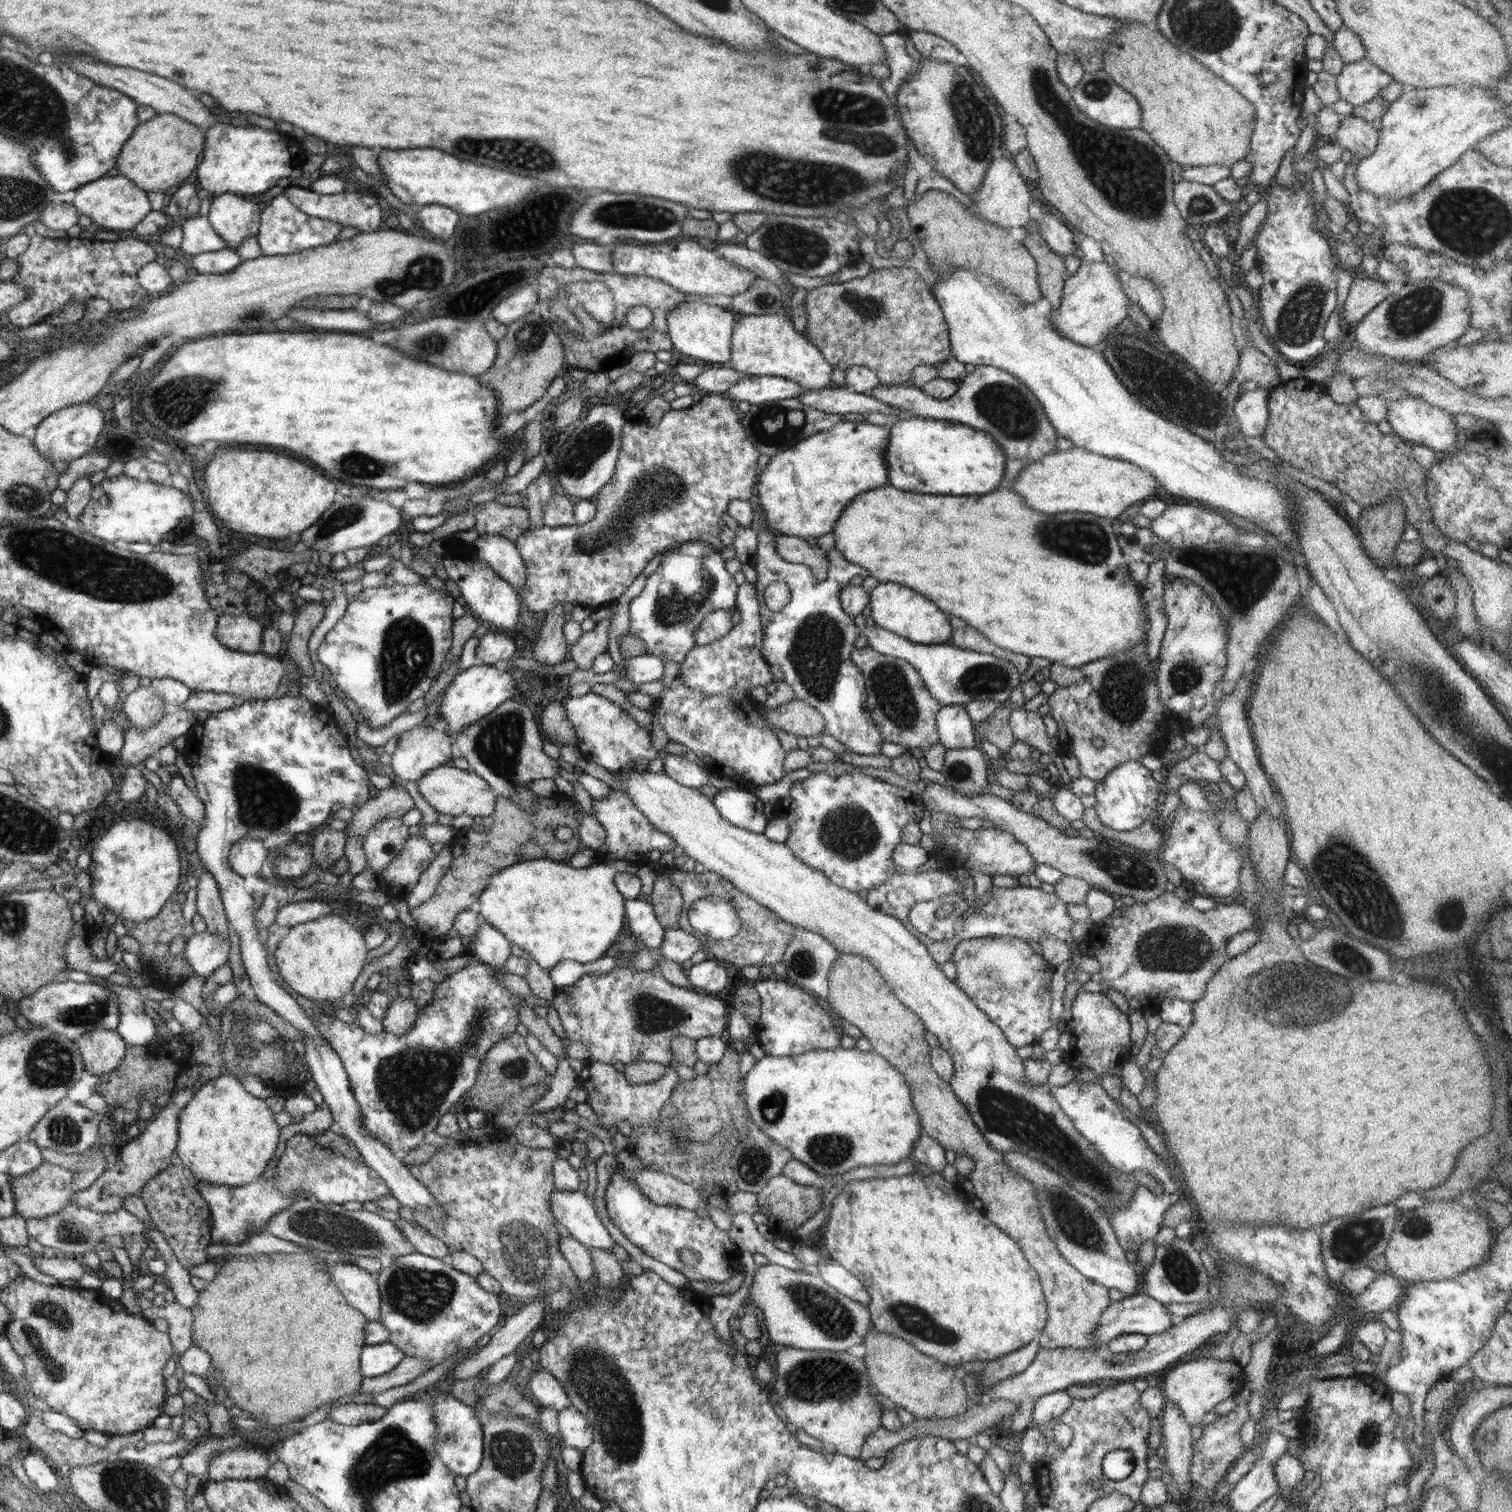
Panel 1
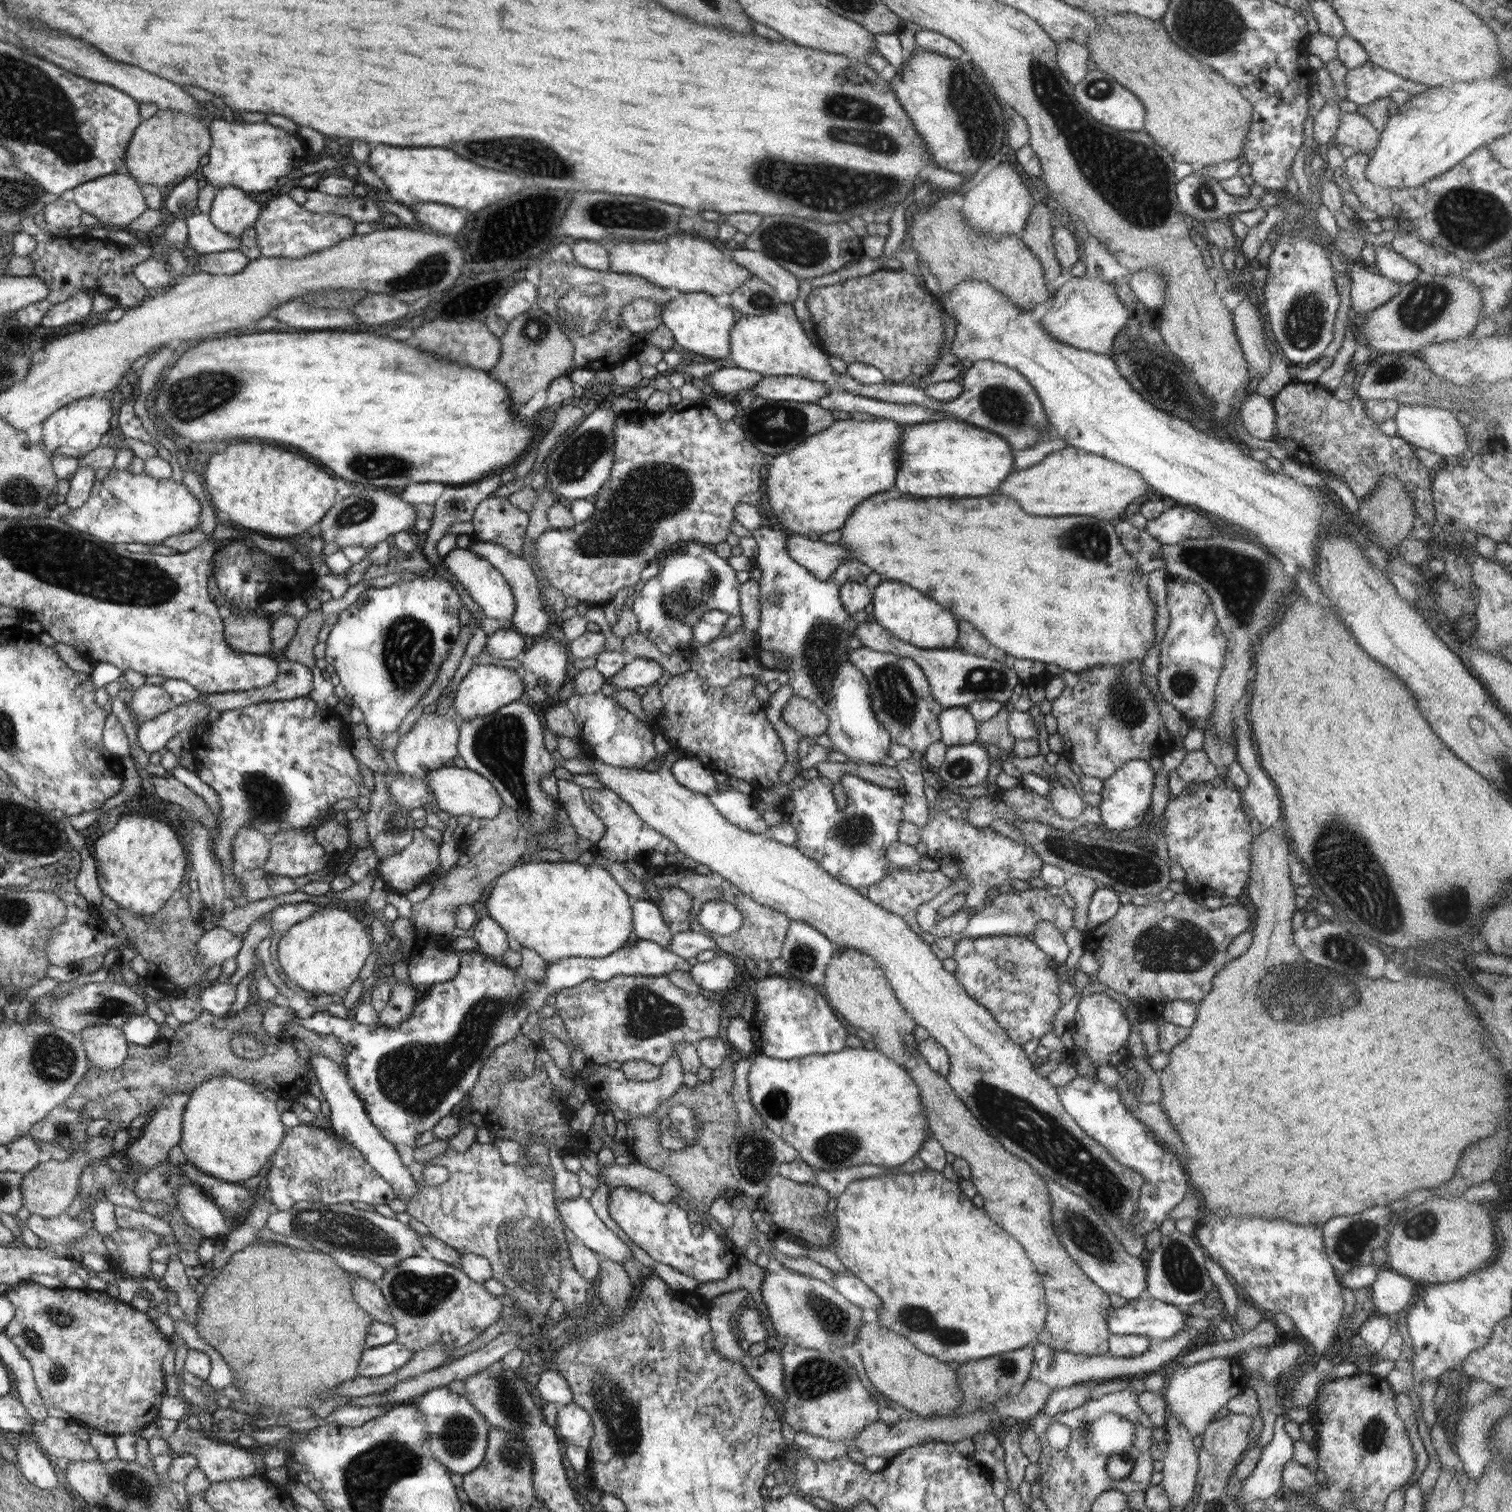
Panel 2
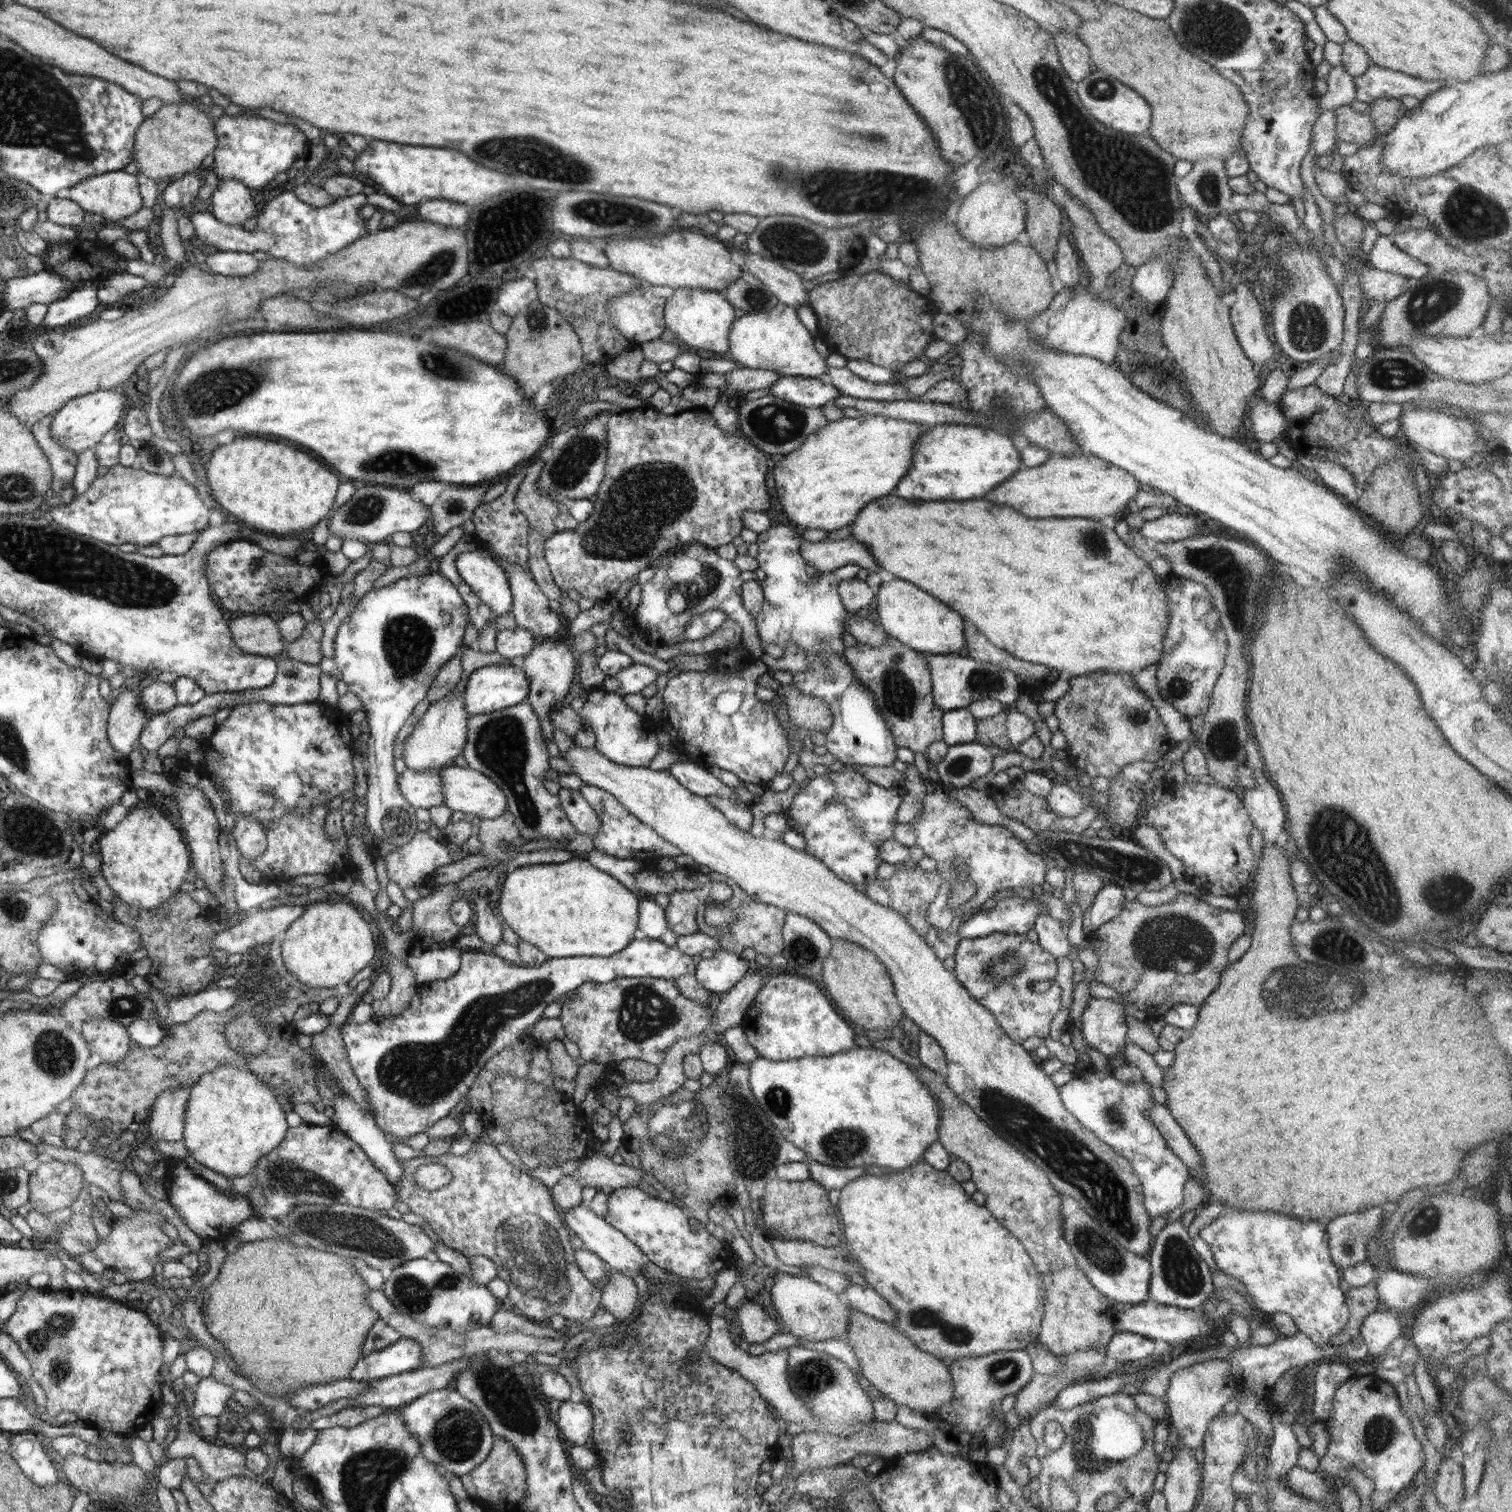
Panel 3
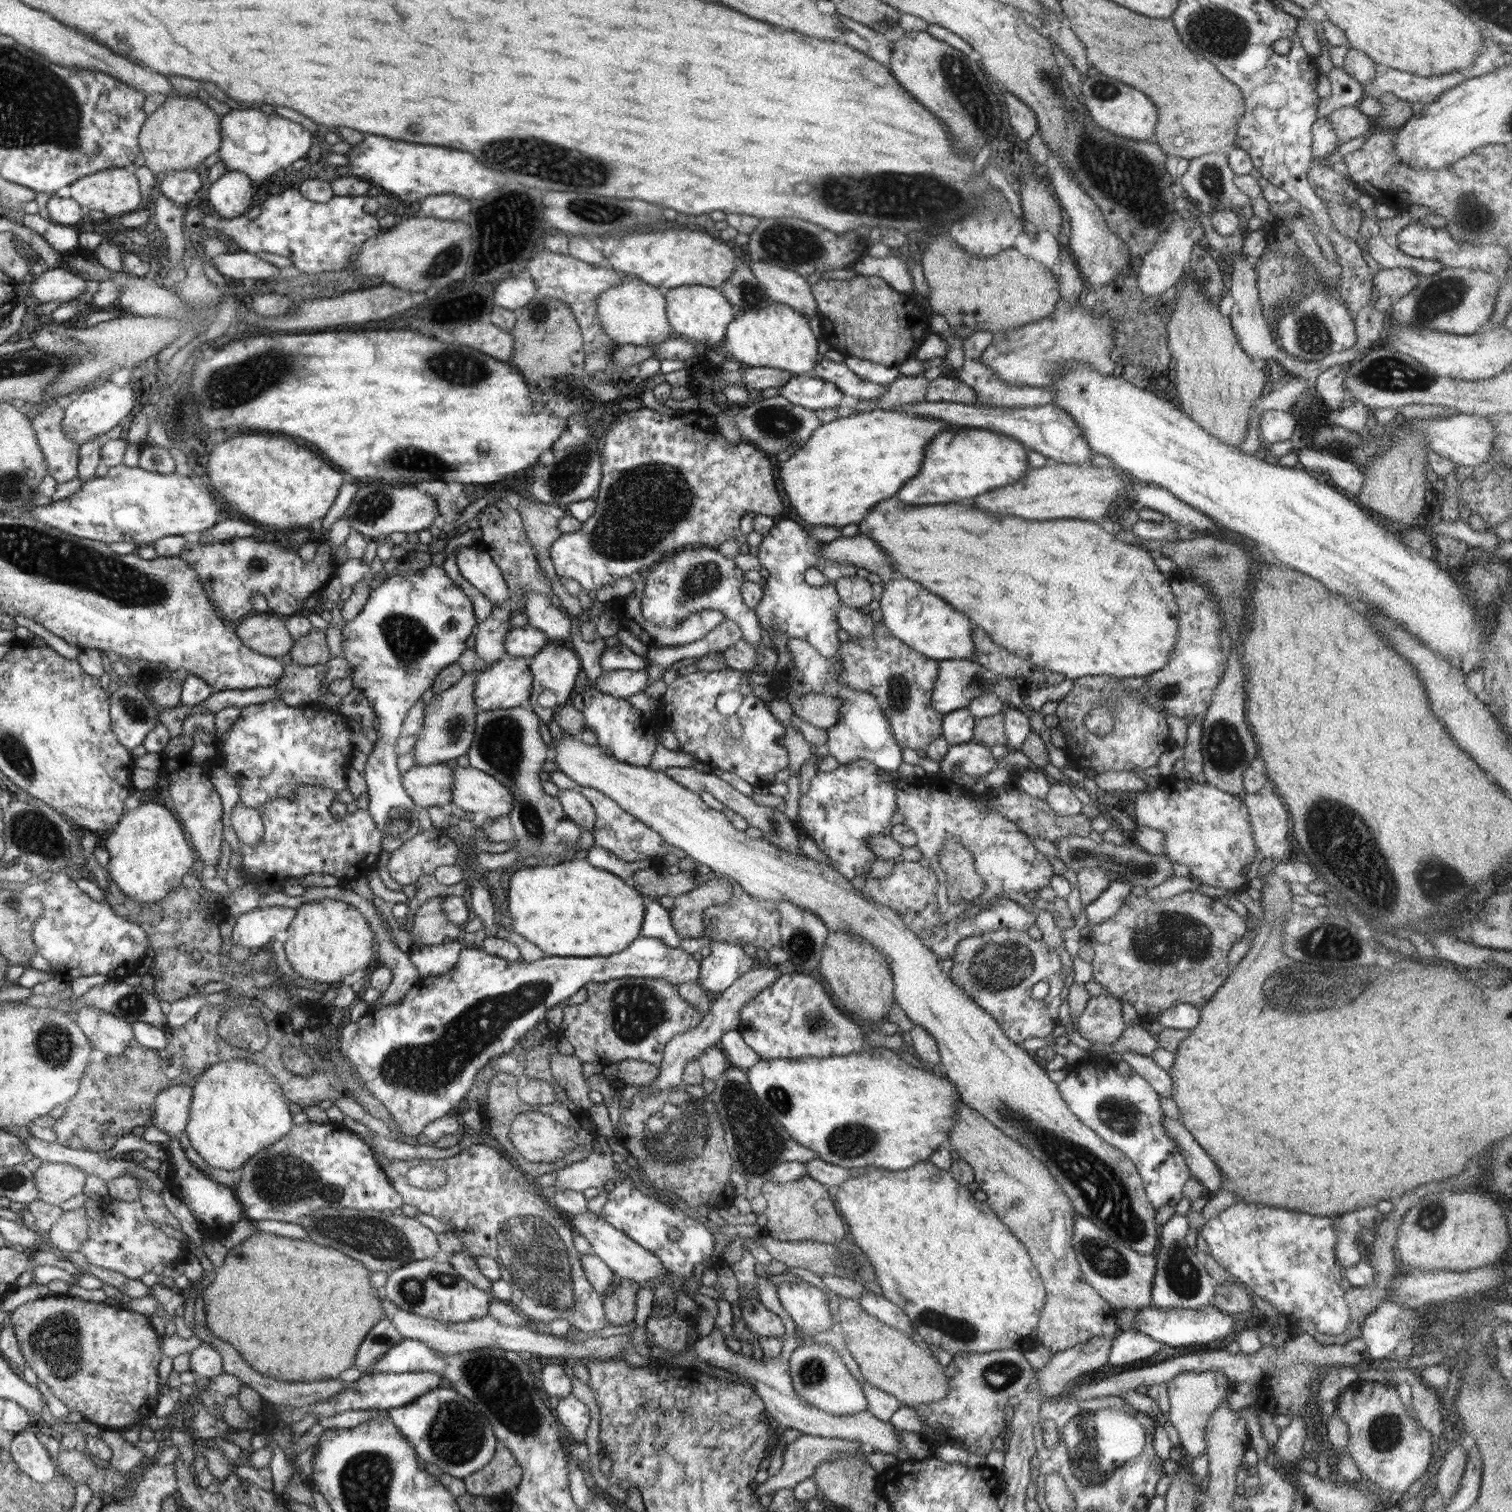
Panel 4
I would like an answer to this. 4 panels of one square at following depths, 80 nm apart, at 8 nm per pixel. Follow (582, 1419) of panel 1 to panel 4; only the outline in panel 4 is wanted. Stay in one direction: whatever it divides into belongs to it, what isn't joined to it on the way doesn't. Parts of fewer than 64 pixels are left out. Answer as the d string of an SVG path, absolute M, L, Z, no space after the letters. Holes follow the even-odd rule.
M574 1395L559 1399L556 1406L556 1416L560 1419L560 1424L564 1424L567 1438L574 1438L576 1442L582 1442L586 1438L588 1422L590 1422L590 1410L584 1402L580 1402Z

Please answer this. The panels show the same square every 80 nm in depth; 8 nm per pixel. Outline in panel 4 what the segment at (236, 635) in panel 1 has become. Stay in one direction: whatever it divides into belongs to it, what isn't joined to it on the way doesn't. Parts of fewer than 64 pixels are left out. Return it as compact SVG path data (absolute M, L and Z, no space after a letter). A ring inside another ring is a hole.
M270 613L254 614L237 623L240 641L255 652L277 659L289 654L296 640L292 639L286 620Z

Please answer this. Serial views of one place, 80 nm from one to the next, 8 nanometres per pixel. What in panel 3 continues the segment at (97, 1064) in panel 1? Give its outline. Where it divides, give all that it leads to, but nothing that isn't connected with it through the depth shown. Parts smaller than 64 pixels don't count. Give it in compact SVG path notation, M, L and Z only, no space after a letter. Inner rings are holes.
M89 1018L78 1029L91 1045L93 1052L102 1057L103 1063L114 1065L128 1055L132 1040L123 1024L113 1019Z

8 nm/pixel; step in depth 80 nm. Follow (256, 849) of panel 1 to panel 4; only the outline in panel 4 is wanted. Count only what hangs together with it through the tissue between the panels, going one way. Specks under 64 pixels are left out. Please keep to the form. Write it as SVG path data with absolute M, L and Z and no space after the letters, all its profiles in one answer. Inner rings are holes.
M238 801L230 818L241 844L256 846L261 842L265 833L262 811L248 808Z

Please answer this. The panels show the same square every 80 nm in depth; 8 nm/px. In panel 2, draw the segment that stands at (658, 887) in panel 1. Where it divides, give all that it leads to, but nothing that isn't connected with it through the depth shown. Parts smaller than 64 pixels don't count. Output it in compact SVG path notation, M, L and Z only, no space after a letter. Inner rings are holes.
M680 887L660 888L658 890L658 894L660 894L661 902L658 903L656 901L656 903L660 907L663 921L668 925L668 928L670 928L673 933L690 931L688 913L690 912L690 908L692 906L692 897Z

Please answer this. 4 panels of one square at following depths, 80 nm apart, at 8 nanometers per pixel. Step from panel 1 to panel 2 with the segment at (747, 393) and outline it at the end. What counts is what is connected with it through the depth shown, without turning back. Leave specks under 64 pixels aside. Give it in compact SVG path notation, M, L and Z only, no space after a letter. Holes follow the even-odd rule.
M765 376L749 390L756 399L815 403L818 398L830 393L833 387L831 383L812 382L799 376Z

